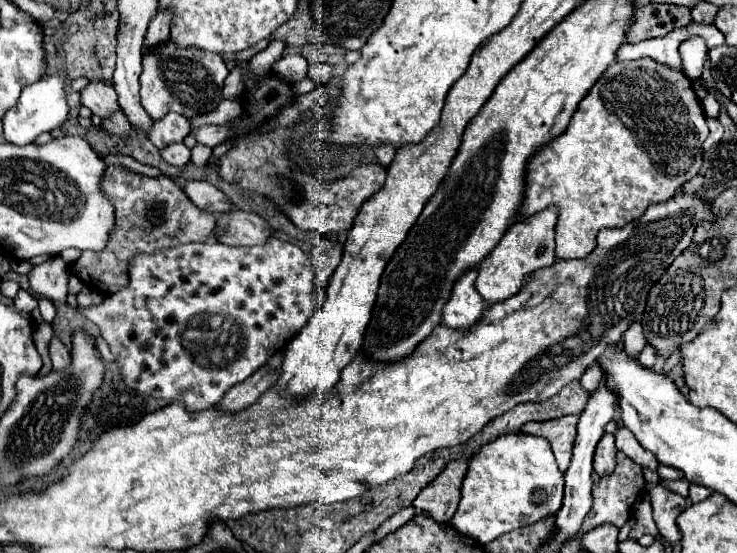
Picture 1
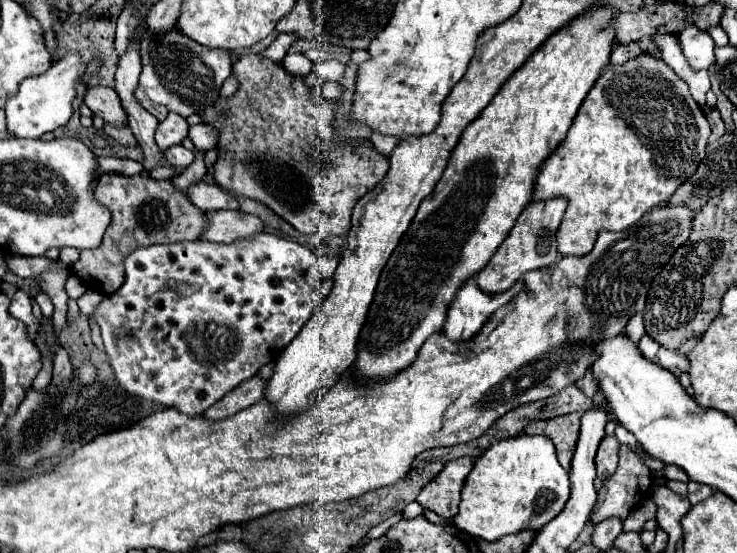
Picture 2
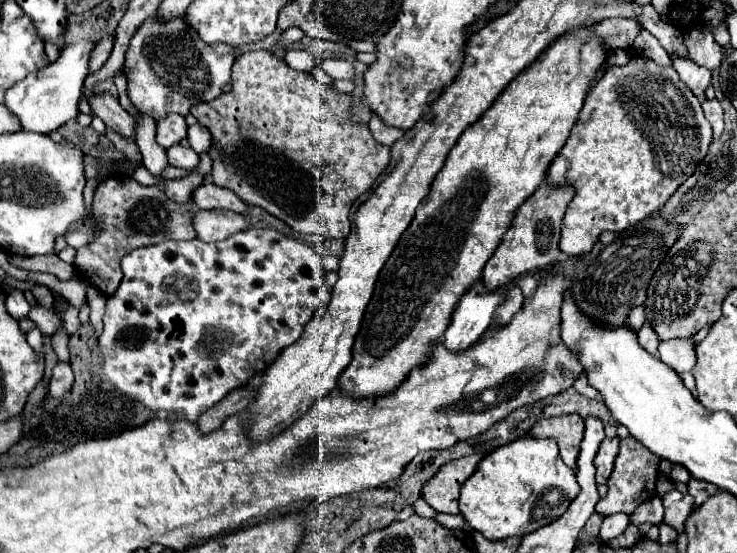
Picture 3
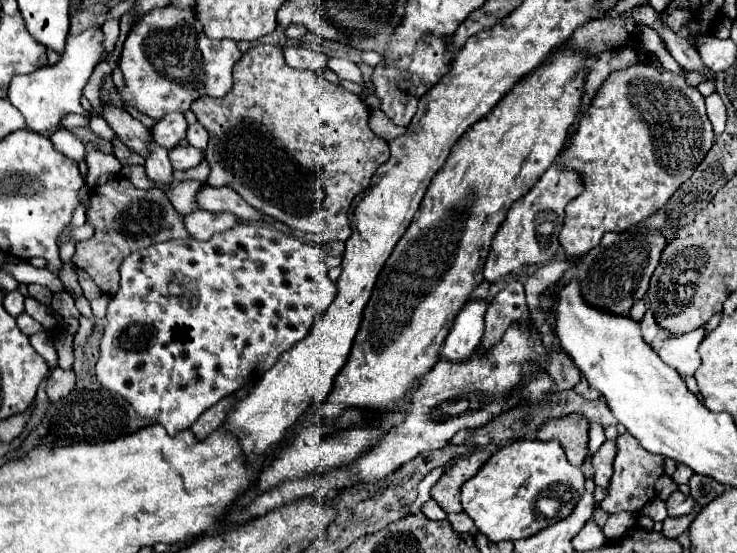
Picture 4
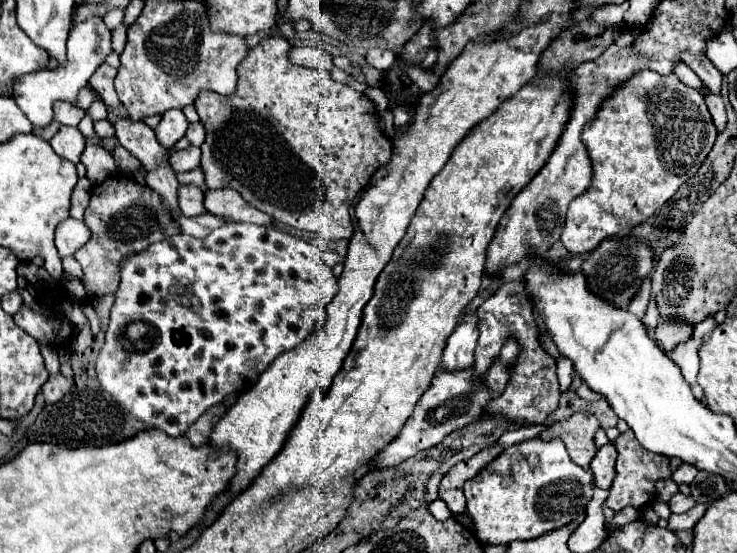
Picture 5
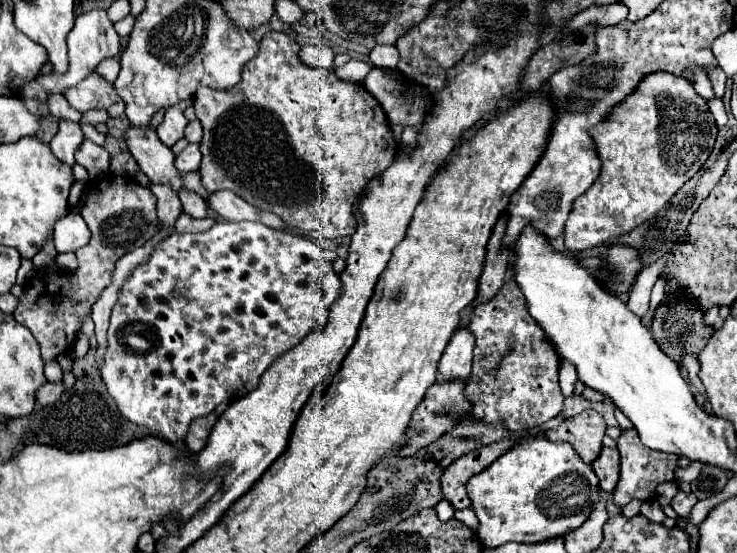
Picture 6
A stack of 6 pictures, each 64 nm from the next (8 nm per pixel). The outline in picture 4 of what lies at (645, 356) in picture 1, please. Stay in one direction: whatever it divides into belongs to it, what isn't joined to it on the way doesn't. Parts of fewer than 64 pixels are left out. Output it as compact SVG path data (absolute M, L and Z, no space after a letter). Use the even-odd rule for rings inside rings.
M646 310L644 320L640 322L640 326L642 326L642 336L644 336L644 340L646 340L648 344L656 344L656 338L658 338L658 330L660 330L660 326L656 326L654 320L656 320L654 314L652 314L650 310Z

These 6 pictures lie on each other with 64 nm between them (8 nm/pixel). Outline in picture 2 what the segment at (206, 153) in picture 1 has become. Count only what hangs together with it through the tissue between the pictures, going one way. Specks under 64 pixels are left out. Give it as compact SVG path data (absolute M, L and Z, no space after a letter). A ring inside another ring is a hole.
M196 152L196 160L180 174L180 176L176 176L176 178L172 178L172 184L174 184L174 188L178 190L178 192L182 192L182 194L186 194L186 190L192 186L192 184L196 184L196 182L200 182L202 178L204 178L204 174L206 174L206 166L204 166L204 156L200 154L200 152Z

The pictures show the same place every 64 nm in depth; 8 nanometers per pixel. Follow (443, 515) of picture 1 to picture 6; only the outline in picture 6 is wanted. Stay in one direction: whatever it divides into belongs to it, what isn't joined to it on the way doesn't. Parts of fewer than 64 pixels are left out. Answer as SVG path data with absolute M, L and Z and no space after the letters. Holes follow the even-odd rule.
M506 438L506 440L500 440L500 442L492 442L488 446L482 446L474 452L468 452L468 454L460 456L458 460L454 460L442 474L444 498L456 510L472 506L472 500L468 498L468 492L466 492L466 482L474 474L486 470L494 460L498 460L502 454L506 454L516 444L518 444L518 440Z

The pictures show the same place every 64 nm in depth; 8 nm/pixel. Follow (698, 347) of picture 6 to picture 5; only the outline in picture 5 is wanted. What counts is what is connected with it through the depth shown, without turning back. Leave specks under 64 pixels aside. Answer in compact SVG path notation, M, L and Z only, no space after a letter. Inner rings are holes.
M678 318L660 320L660 324L654 330L654 338L658 340L664 352L672 352L678 344L686 342L692 336L692 330L694 330L694 324L686 320L678 320Z

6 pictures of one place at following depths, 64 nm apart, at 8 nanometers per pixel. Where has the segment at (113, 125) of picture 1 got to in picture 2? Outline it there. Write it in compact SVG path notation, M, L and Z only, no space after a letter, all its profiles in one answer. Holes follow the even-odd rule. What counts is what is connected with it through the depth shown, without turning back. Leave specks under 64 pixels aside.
M104 124L104 132L116 140L118 144L122 144L124 148L136 148L136 138L132 136L130 128L120 128L120 126L110 126L110 124Z

